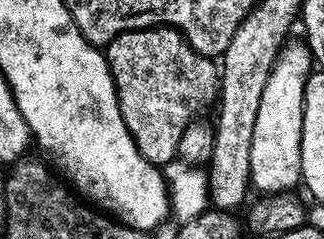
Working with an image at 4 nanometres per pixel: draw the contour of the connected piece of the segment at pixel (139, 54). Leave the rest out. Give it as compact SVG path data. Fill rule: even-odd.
M150 26L148 30L130 30L119 34L105 47L121 116L133 136L141 156L163 168L176 157L181 132L196 121L198 110L216 101L220 93L220 67L212 59L198 54L182 34L169 26Z

